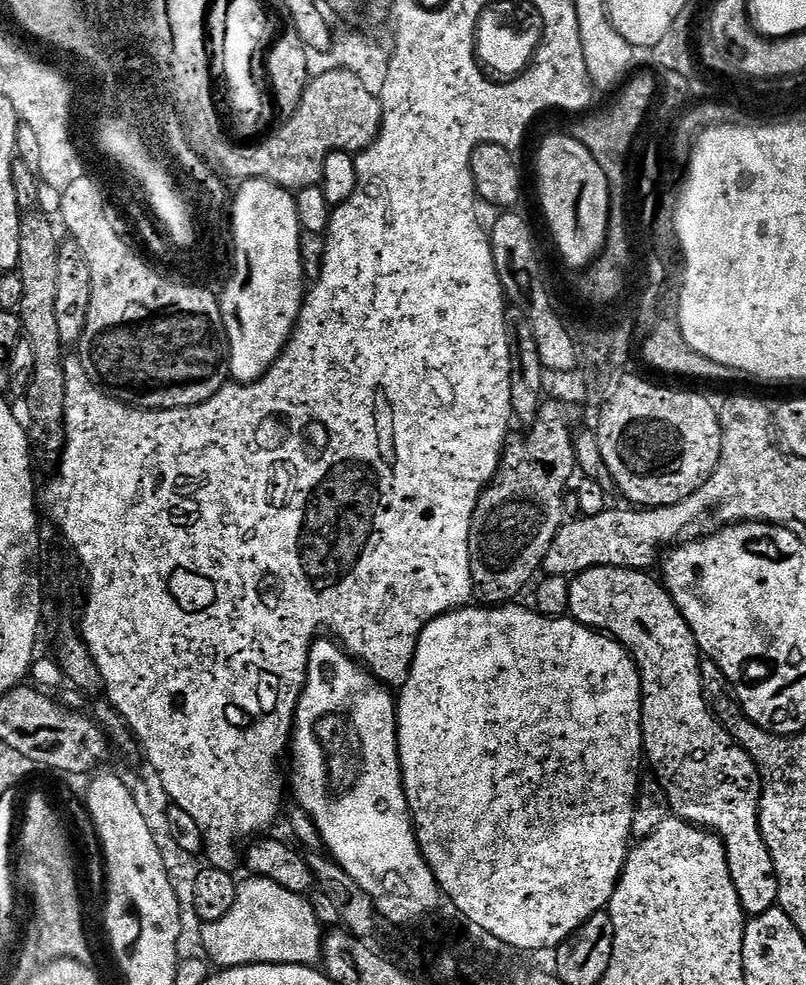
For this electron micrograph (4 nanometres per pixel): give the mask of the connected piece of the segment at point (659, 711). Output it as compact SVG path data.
M591 568L579 573L571 577L569 583L568 612L571 619L585 628L599 630L628 649L634 668L636 664L640 671L640 734L645 759L657 769L658 788L671 808L669 811L675 817L723 839L726 862L739 905L747 915L760 915L766 909L775 907L779 899L779 880L760 832L759 773L747 752L729 742L725 725L718 724L704 705L700 697L700 680L696 677L697 653L688 652L694 648L693 641L682 627L672 599L648 575L647 571L634 568Z

